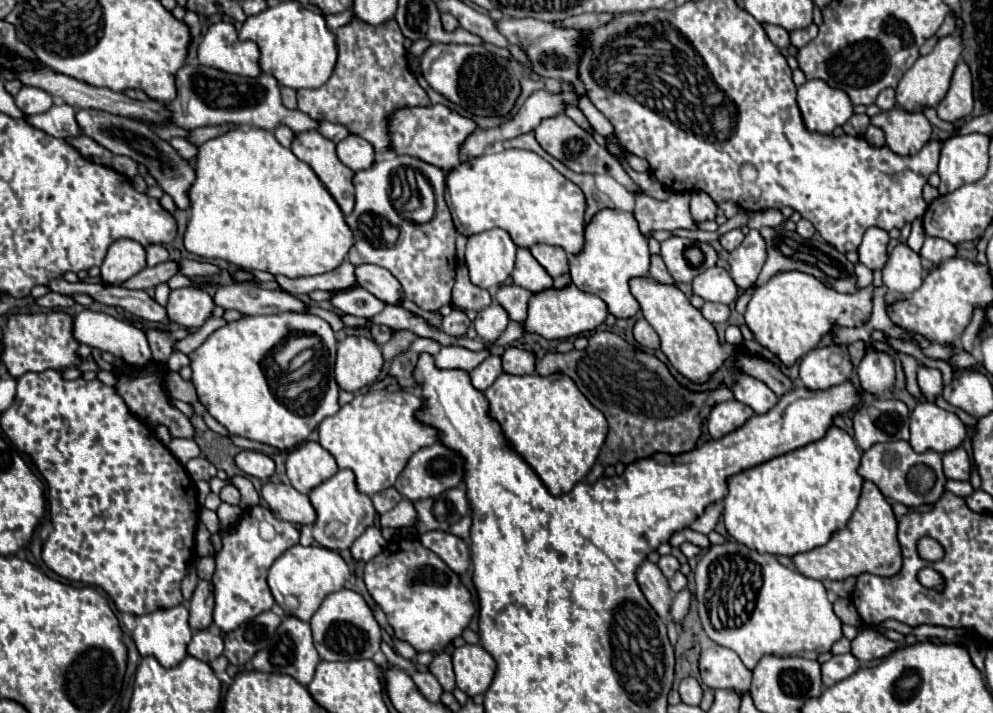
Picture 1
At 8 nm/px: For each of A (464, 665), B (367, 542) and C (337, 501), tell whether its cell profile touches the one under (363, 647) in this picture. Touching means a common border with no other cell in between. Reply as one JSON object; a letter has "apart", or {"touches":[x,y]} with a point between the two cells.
{"A":"apart","B":"apart","C":"apart"}

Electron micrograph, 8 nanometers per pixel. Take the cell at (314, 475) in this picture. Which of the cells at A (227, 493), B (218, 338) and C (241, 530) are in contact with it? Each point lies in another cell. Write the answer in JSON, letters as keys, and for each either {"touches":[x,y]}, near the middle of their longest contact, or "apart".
{"A":"apart","B":{"touches":[298,446]},"C":"apart"}

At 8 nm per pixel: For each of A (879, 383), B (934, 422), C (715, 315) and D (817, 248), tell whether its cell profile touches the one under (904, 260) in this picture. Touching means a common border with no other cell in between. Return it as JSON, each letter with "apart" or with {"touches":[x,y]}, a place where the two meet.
{"A":"apart","B":"apart","C":"apart","D":"apart"}

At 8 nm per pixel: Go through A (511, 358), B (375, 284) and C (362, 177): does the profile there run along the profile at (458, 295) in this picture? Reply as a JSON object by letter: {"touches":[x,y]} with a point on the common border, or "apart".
{"A":"apart","B":"apart","C":{"touches":[454,282]}}

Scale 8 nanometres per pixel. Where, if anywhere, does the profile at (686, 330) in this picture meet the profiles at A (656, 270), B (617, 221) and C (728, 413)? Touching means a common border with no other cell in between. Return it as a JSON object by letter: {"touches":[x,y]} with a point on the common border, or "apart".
{"A":{"touches":[660,282]},"B":{"touches":[631,290]},"C":"apart"}

